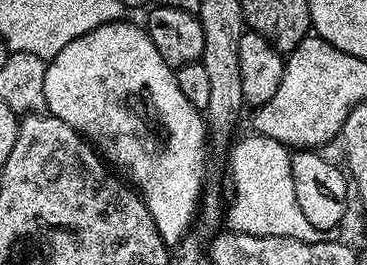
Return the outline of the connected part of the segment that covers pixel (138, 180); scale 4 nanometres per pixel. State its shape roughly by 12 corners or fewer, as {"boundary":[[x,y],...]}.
{"boundary":[[103,24],[48,59],[45,110],[190,233],[207,123],[148,29]]}

